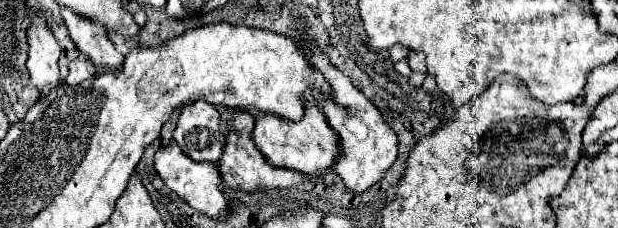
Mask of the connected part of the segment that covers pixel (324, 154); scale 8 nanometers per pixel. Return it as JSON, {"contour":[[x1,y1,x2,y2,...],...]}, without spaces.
{"contour":[[308,105,306,115,298,123,292,123,288,119,282,119,270,113,258,117,254,127,254,143,272,165,294,169,306,175,320,175,330,171,336,165,338,153,342,149,338,135,326,123,324,113,314,105]]}

